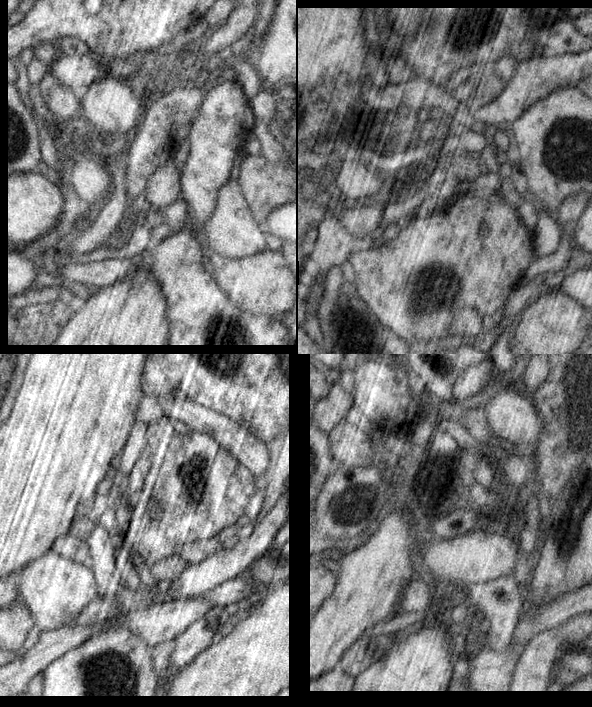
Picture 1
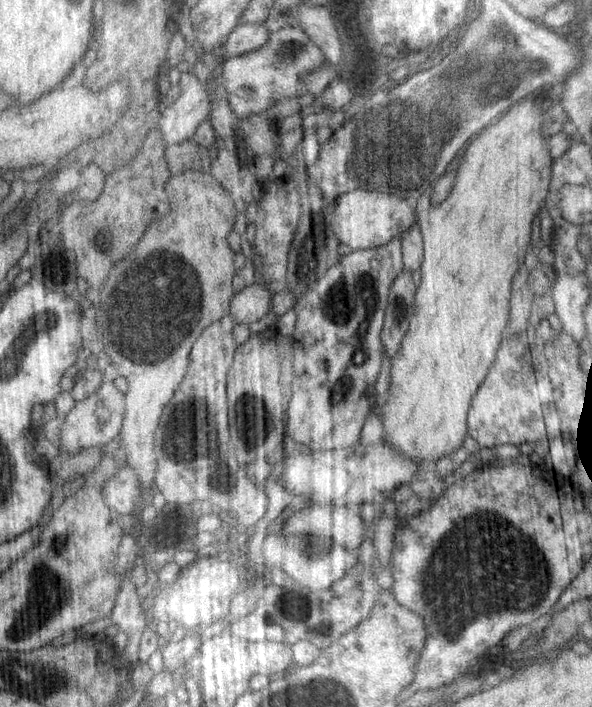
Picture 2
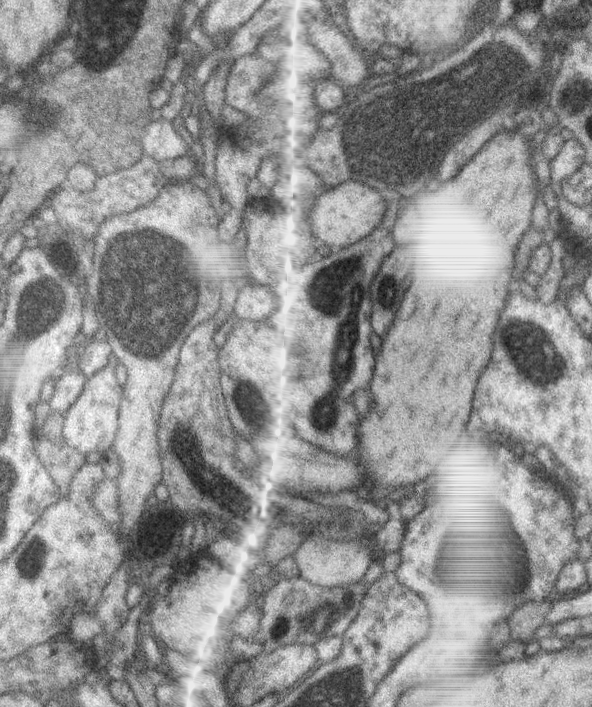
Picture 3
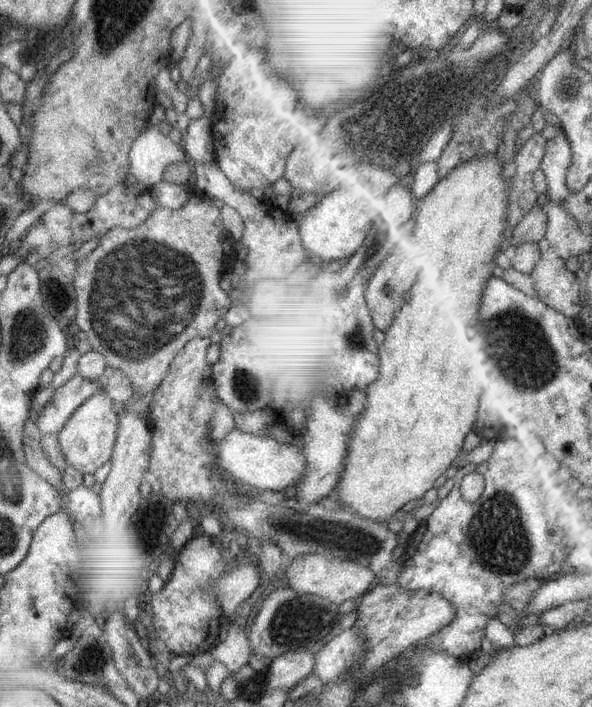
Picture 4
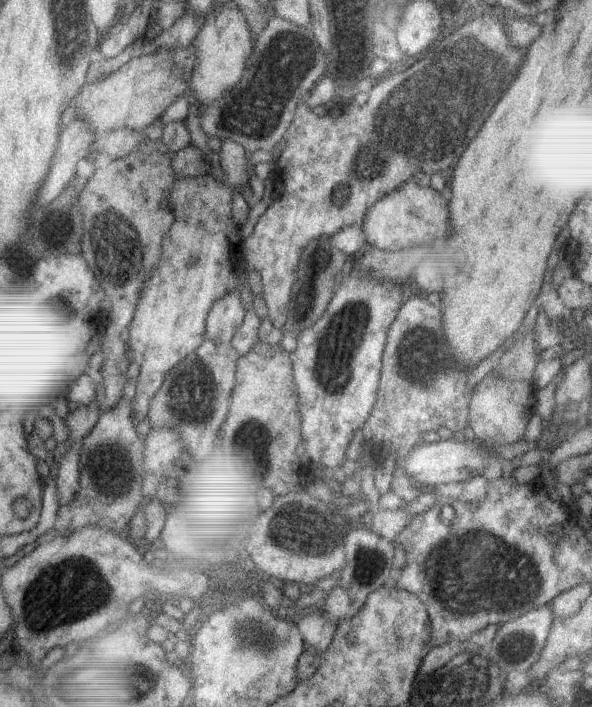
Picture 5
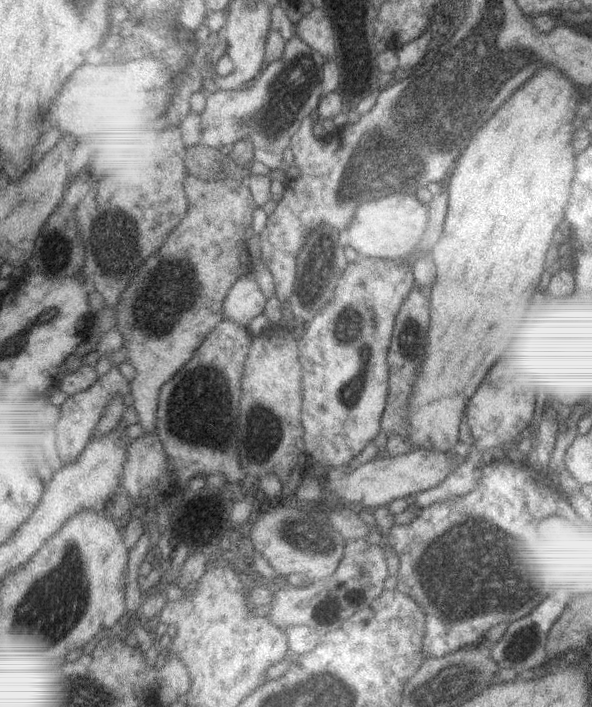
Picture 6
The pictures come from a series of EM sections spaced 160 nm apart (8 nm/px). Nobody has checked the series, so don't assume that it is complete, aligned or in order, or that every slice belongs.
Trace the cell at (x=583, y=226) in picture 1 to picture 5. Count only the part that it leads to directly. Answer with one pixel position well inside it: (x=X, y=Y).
(x=412, y=217)

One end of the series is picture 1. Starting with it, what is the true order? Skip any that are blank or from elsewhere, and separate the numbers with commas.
1, 4, 3, 2, 6, 5

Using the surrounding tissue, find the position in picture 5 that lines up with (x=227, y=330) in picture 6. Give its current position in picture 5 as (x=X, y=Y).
(x=216, y=334)

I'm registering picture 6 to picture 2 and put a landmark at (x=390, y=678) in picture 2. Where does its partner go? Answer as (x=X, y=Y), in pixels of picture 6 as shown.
(x=390, y=662)

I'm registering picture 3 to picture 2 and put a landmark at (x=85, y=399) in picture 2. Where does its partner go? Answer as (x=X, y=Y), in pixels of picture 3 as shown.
(x=89, y=389)

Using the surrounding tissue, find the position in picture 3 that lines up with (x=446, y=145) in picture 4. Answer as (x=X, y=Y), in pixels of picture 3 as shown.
(x=452, y=152)

